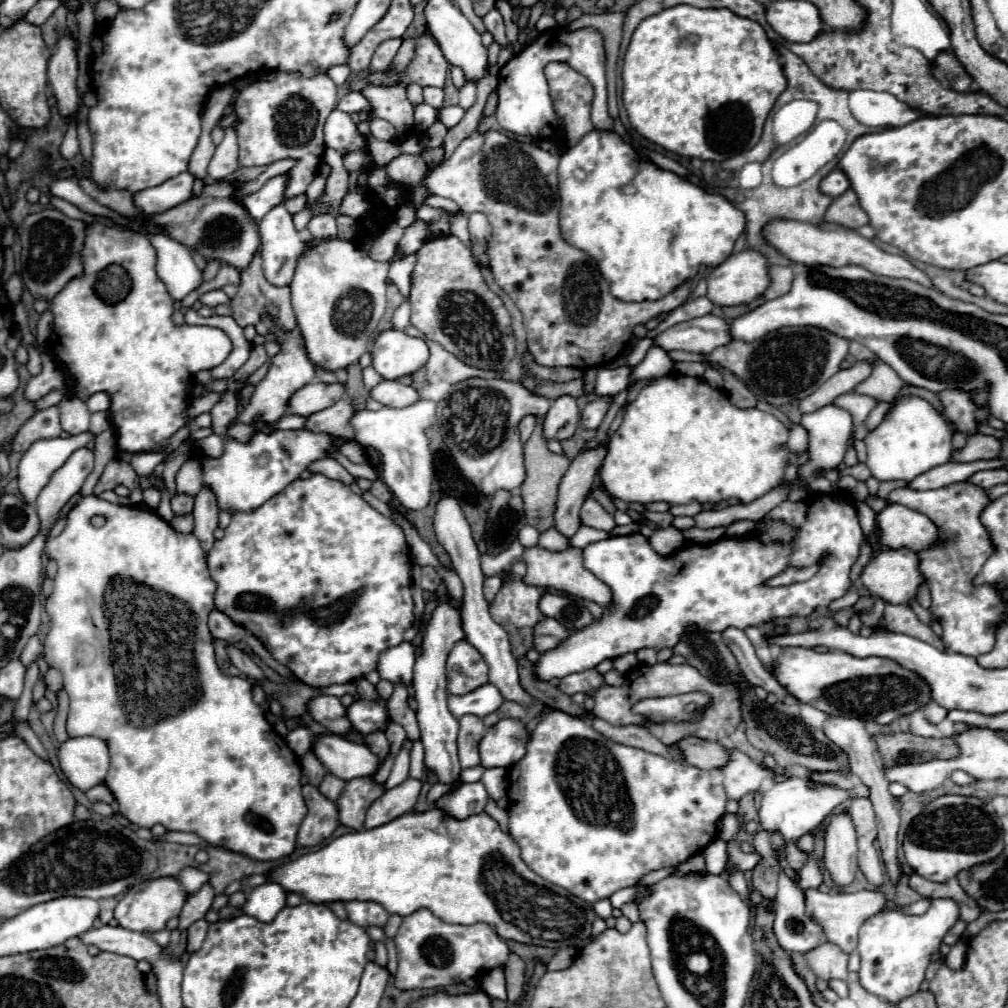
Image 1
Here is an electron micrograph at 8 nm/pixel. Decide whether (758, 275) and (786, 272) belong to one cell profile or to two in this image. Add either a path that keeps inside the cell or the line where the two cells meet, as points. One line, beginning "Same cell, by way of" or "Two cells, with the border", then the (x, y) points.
Two cells, with the border (763, 297), (763, 295), (766, 293), (766, 290), (768, 290), (768, 288), (770, 287), (770, 284), (772, 284), (772, 277), (770, 274), (771, 265)

